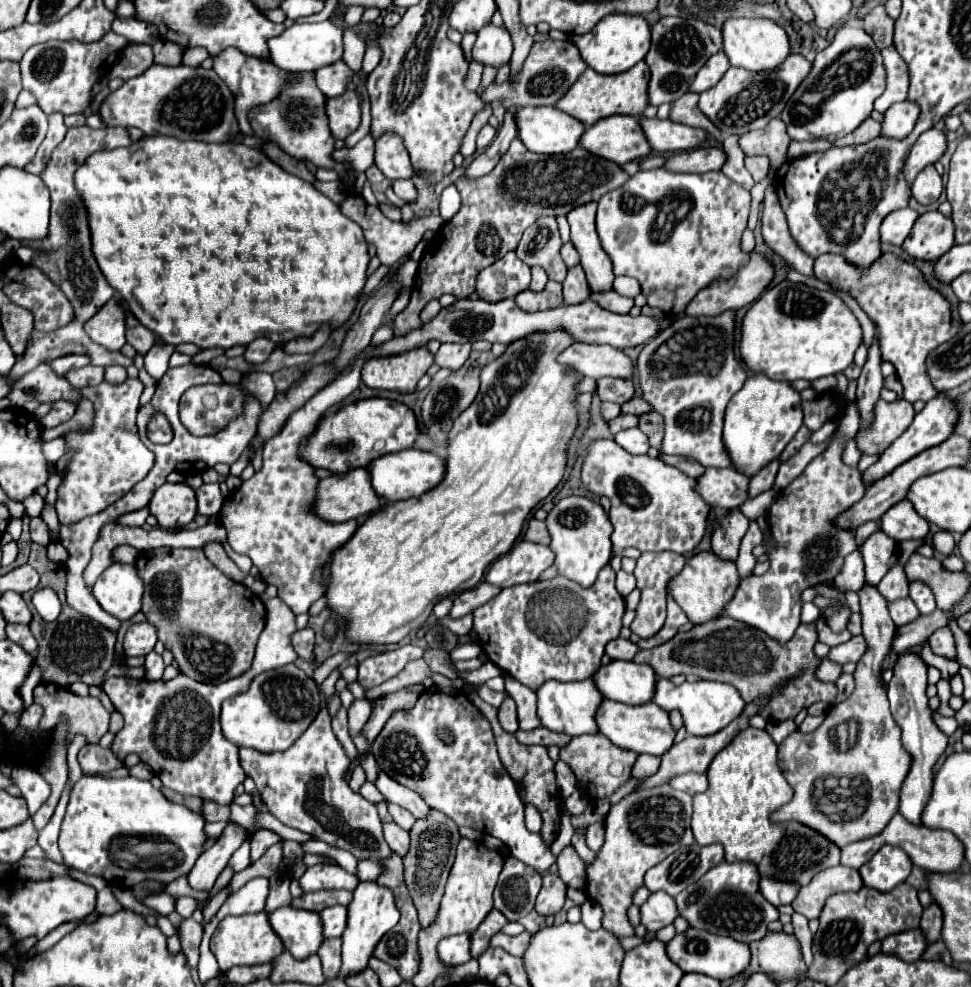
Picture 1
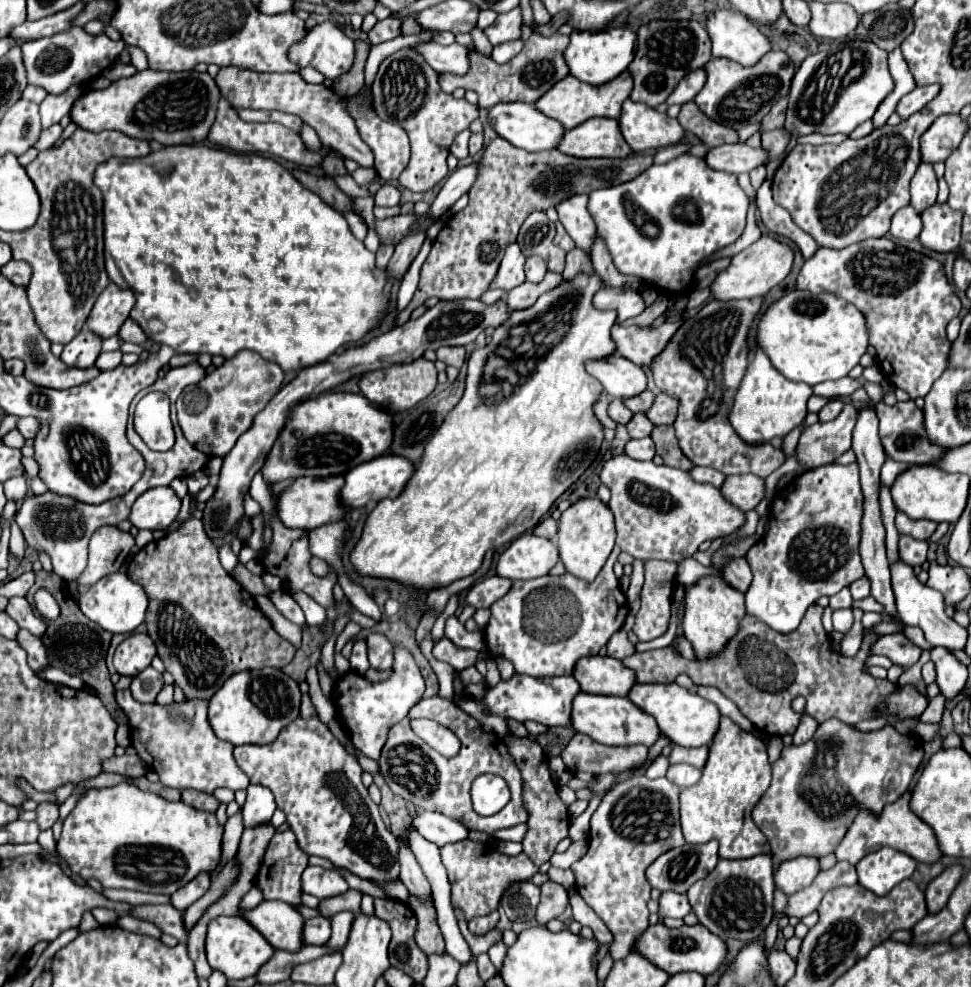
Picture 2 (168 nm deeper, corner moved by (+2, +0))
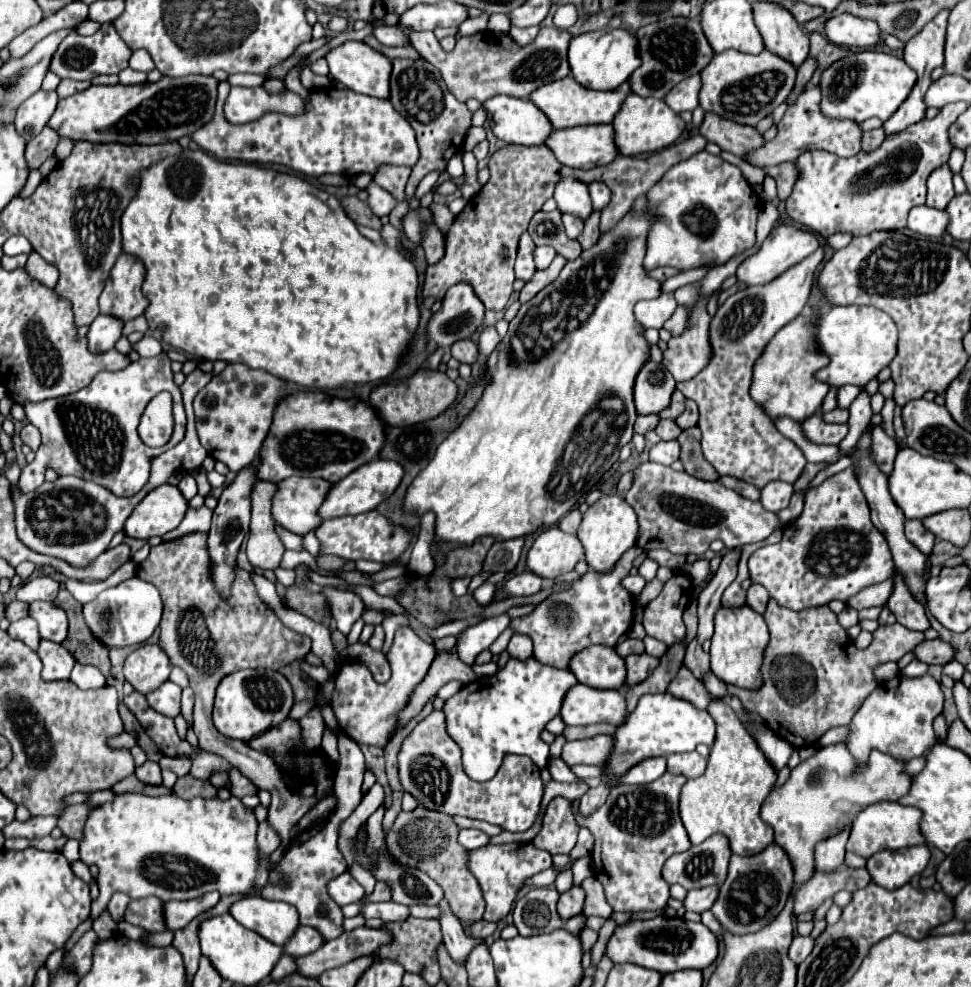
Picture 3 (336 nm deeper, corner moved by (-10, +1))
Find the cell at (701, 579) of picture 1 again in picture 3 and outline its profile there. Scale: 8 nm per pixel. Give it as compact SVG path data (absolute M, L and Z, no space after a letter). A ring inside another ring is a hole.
M748 605L736 609L720 607L714 615L710 669L718 679L726 683L756 689L760 687L760 663L762 663L762 651L766 643L768 643L768 627L760 613L756 613Z

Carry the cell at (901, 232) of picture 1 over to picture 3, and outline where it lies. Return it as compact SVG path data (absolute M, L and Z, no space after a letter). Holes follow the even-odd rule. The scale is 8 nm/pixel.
M920 205L908 215L908 229L920 233L924 237L940 237L946 233L948 215L944 211L932 209L928 205Z

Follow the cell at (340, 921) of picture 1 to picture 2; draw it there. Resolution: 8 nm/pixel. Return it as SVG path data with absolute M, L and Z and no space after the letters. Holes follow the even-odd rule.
M312 918L302 926L302 942L304 944L326 944L330 938L330 920L328 918Z

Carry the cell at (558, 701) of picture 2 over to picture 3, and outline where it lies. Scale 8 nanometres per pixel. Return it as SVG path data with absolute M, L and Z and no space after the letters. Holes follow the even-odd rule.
M530 657L528 661L510 659L496 675L478 677L450 697L442 711L446 713L450 737L462 749L464 771L468 777L474 781L492 779L506 754L525 755L539 769L547 767L549 745L540 738L540 731L550 719L560 715L564 697L574 685L578 685L578 679L572 671L552 669Z

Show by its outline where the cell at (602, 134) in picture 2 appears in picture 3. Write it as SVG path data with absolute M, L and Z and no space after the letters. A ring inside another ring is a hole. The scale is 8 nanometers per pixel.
M584 125L572 129L556 129L546 145L556 153L560 163L576 169L592 169L608 165L620 151L614 141L614 125Z

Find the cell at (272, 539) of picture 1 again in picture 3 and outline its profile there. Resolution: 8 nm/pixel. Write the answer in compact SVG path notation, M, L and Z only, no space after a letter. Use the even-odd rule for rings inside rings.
M324 587L322 595L328 601L328 607L336 619L338 629L344 635L348 635L348 631L352 629L352 625L360 619L362 611L364 611L362 599L350 591L340 591L336 587Z

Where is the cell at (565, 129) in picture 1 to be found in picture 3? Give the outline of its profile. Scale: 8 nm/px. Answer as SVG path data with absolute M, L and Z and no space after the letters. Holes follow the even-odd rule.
M500 95L486 101L484 107L492 119L494 135L506 143L544 145L554 131L548 117L532 101Z

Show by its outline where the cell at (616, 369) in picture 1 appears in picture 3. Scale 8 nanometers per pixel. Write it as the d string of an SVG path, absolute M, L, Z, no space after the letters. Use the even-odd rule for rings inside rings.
M646 361L634 381L634 405L642 415L658 413L670 403L674 391L674 377L656 361Z

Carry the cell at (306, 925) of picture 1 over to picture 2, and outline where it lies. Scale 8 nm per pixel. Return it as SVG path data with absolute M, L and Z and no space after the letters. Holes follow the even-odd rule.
M264 900L256 908L242 910L240 916L252 924L272 948L280 950L300 950L302 944L302 924L304 918L282 900Z

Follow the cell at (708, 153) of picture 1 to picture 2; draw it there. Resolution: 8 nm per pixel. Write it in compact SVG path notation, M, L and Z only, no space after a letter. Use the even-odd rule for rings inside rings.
M722 144L712 148L706 156L706 162L714 170L722 170L728 174L750 172L758 166L764 166L768 160L766 148L750 148L748 144Z

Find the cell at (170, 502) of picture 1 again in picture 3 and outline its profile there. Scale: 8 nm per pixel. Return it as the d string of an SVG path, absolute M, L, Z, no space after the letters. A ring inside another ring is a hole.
M164 483L152 489L128 517L124 531L130 537L150 539L164 535L180 525L188 509L188 501L178 487Z

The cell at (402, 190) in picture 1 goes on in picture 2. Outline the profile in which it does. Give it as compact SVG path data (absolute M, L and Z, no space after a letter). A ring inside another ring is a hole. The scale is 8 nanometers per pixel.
M384 184L376 194L374 194L374 204L376 206L396 206L400 202L400 192L398 188Z

